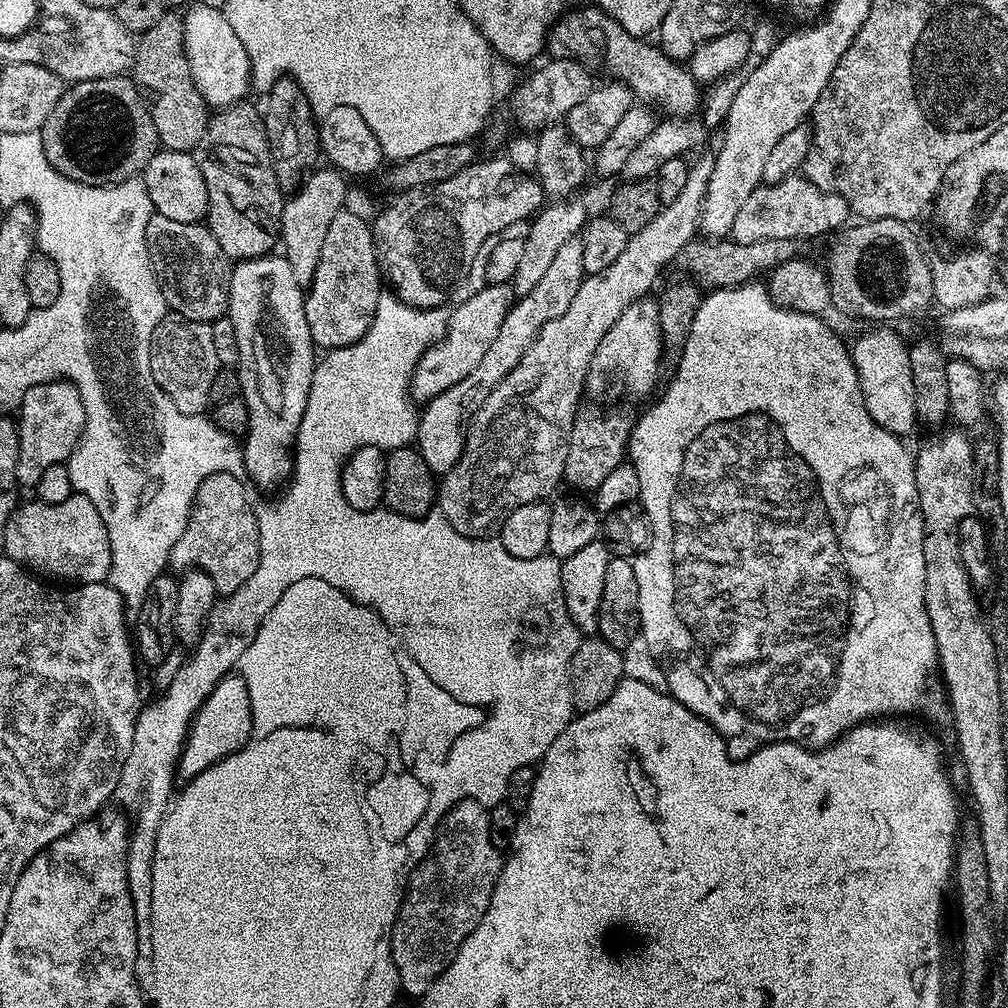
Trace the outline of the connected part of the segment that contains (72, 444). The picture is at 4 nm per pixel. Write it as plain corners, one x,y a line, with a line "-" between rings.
51,380
45,384
25,387
24,397
18,405
19,412
20,441
16,479
21,485
34,486
48,467
63,464
72,457
72,451
76,449
84,429
86,410
74,384
68,380

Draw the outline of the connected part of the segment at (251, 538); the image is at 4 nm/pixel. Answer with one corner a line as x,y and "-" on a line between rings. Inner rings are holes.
229,472
207,476
202,486
198,486
186,530
182,530
182,538
174,542
168,555
168,563
173,569
202,569
210,576
220,594
238,590
253,574
260,557
256,508
248,501
248,492
243,483
245,481
240,476
231,476

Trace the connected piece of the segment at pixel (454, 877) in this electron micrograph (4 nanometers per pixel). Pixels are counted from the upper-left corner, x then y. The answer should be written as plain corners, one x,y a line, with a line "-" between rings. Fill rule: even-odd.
462,804
448,817
443,836
436,845
436,850
432,852
431,859
416,872
407,905
396,927
396,960
400,964
402,974
398,984
399,987
404,987
405,993
419,993
431,979
439,978
442,970
450,966
462,942
472,933
474,926
478,926
482,914
486,914
490,898
494,894
494,886
498,882
501,870
504,869
504,861
501,849
496,848
494,842
490,842
490,822
476,804
-
452,888
480,888
480,892
474,893
472,900
456,900

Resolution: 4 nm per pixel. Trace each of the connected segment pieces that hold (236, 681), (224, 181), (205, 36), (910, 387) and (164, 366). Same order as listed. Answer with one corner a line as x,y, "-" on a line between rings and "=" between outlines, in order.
230,674
224,677
196,712
177,764
179,777
184,780
194,778
202,770
249,743
252,738
252,722
252,707
244,676
=
215,158
205,159
200,165
202,178
206,182
206,198
208,199
208,214
206,227
210,234
222,246
222,254
229,261
239,262
253,260
259,256
267,256
278,244
278,228
273,217
264,211
263,204
256,199
256,191
252,183
242,178
237,172
221,164
=
192,4
183,21
188,72
209,109
219,110
241,103
247,97
244,95
250,92
252,67
246,54
246,46
242,46
238,34
234,34
234,26
230,26
224,11
217,5
215,8
212,4
=
872,326
851,345
852,361
858,374
858,382
862,390
862,398
866,410
870,410
870,418
878,422
895,436
907,437
912,427
917,427
916,391
914,390
914,374
910,374
909,345
895,332
892,326
=
168,314
154,330
150,346
150,374
154,374
154,382
168,395
170,402
182,410
182,414
199,416
209,411
210,385
221,367
214,350
211,323

